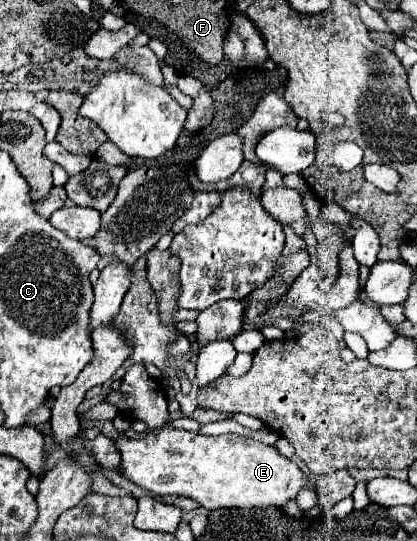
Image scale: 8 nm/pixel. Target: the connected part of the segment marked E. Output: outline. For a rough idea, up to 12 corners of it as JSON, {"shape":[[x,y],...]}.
{"shape":[[240,434],[118,438],[120,474],[206,510],[284,506],[306,476]]}

